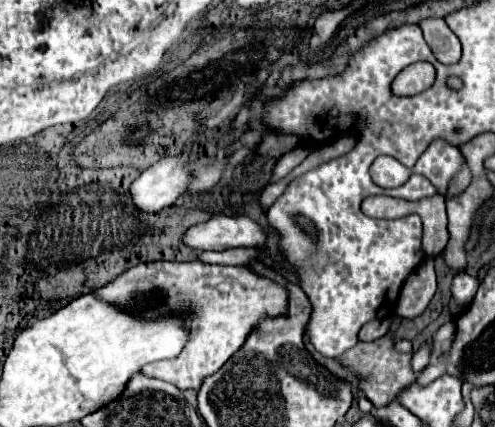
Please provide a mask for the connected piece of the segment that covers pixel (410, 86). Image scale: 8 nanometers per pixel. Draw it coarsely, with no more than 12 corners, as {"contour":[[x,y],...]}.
{"contour":[[429,62],[407,66],[396,76],[391,90],[412,96],[435,80]]}

